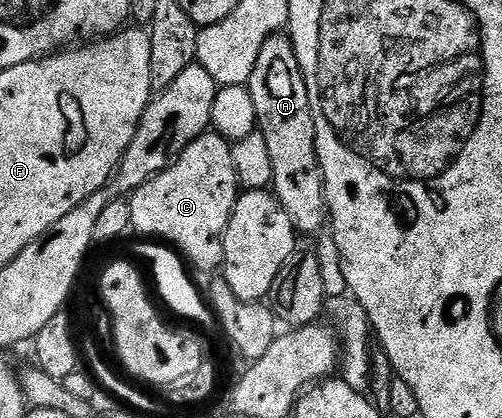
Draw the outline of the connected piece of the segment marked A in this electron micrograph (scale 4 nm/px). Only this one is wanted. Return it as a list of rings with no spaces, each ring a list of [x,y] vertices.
[[[276,35],[267,40],[265,47],[261,47],[261,55],[257,55],[253,75],[246,86],[257,107],[257,132],[265,135],[265,144],[269,146],[269,160],[273,163],[271,185],[275,198],[281,207],[285,207],[300,234],[315,233],[329,217],[327,196],[323,193],[323,173],[319,170],[309,91],[290,36]]]

